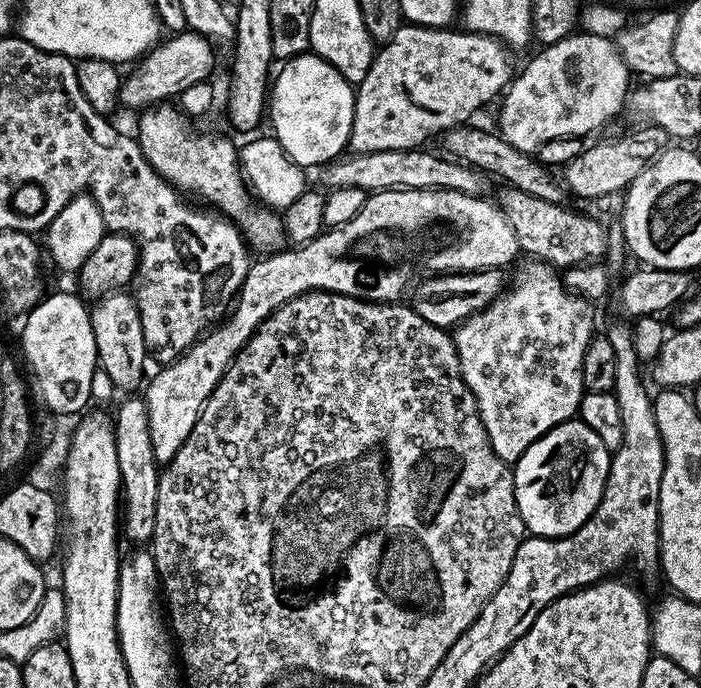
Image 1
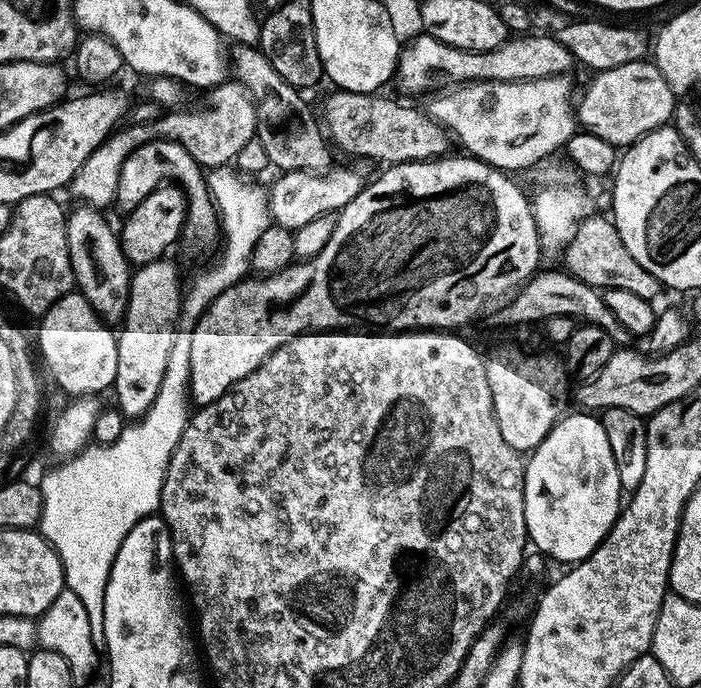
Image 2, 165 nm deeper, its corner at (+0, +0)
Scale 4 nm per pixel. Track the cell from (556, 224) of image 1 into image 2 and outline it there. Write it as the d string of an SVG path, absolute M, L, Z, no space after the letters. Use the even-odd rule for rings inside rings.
M589 214L581 220L576 228L575 238L563 253L565 269L580 281L601 290L625 289L640 298L651 301L657 299L656 296L662 292L660 280L635 261L626 244L622 242L615 223L607 215L604 216Z

